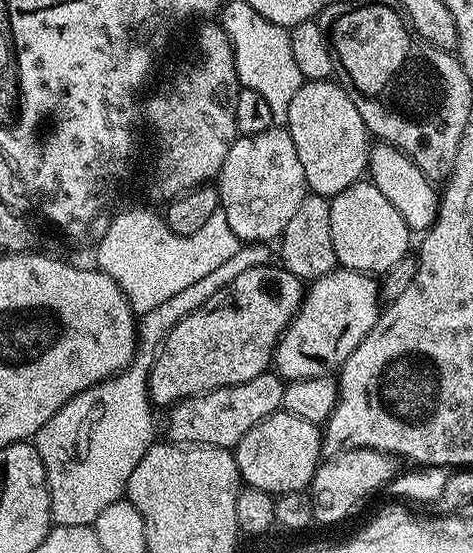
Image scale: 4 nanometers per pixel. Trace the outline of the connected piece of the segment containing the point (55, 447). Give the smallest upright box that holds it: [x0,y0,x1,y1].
[32,242,271,526]

